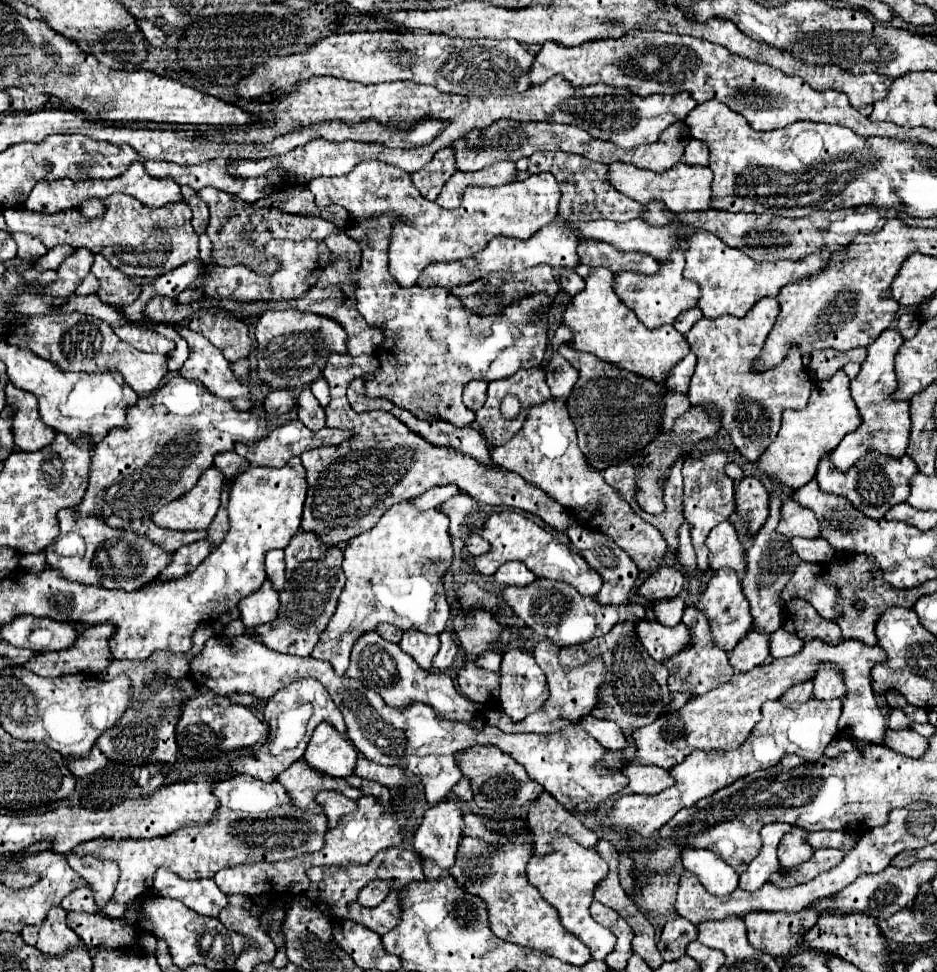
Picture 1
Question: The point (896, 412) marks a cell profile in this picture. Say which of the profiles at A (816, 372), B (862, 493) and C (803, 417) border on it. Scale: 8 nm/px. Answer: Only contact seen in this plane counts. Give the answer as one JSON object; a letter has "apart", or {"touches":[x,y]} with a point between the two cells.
{"A":{"touches":[865,356]},"B":{"touches":[859,460]},"C":{"touches":[859,415]}}

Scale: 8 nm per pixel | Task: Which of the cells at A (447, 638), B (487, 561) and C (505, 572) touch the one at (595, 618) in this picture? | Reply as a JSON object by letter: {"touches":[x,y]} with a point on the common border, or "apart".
{"A":"apart","B":{"touches":[568,584]},"C":{"touches":[521,586]}}

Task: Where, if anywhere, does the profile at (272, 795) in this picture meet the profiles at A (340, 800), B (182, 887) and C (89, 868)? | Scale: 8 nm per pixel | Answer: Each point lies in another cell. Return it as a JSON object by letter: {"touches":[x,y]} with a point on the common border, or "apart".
{"A":{"touches":[327,818]},"B":{"touches":[177,875]},"C":{"touches":[103,859]}}

